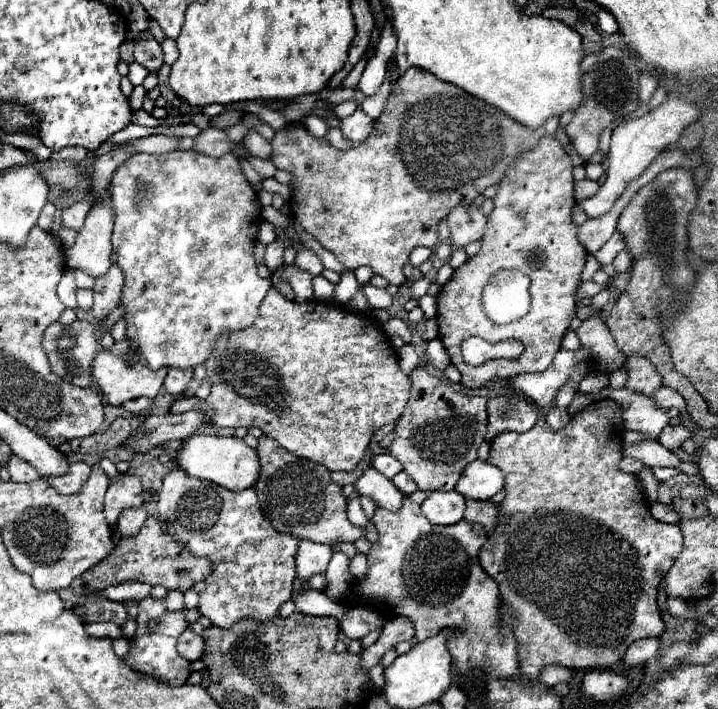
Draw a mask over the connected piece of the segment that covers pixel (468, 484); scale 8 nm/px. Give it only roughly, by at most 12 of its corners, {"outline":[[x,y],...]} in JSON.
{"outline":[[483,460],[463,470],[455,492],[489,500],[503,488],[503,472]]}

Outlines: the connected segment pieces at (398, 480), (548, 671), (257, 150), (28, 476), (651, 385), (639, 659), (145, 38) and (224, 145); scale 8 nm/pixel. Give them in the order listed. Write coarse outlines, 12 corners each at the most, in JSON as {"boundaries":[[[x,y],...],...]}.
{"boundaries":[[[405,474],[395,476],[393,484],[399,486],[405,496],[417,490]],[[545,666],[539,680],[545,686],[567,682],[571,670],[565,666]],[[247,132],[243,146],[251,156],[269,158],[269,140],[257,132]],[[11,454],[7,470],[15,482],[41,478],[29,462]],[[629,356],[627,390],[651,396],[661,386],[659,372],[643,356]],[[659,638],[635,640],[625,662],[639,666],[659,650]],[[139,32],[135,62],[151,72],[163,64],[161,44],[149,32]],[[217,128],[201,130],[195,152],[229,154],[233,142]]]}

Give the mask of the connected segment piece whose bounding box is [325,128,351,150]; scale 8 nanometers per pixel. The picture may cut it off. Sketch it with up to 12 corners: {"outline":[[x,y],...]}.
{"outline":[[329,128],[325,138],[337,148],[351,148],[339,128]]}

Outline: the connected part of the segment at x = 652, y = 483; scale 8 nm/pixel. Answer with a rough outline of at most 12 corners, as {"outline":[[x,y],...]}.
{"outline":[[639,472],[641,488],[651,502],[657,500],[653,472]]}

